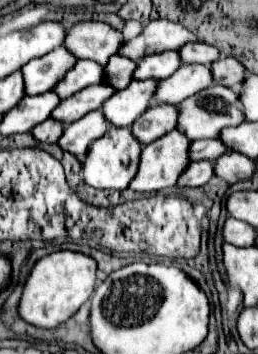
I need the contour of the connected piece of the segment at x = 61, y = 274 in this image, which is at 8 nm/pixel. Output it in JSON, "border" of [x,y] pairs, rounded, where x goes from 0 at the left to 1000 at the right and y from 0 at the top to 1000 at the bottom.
{"border":[[[213,709],[198,720],[174,720],[136,743],[105,788],[74,856],[74,890],[136,924],[167,929],[229,924],[236,912],[252,912],[252,901],[283,895],[306,879],[306,867],[360,833],[368,766],[376,766],[376,737],[306,709]]]}

